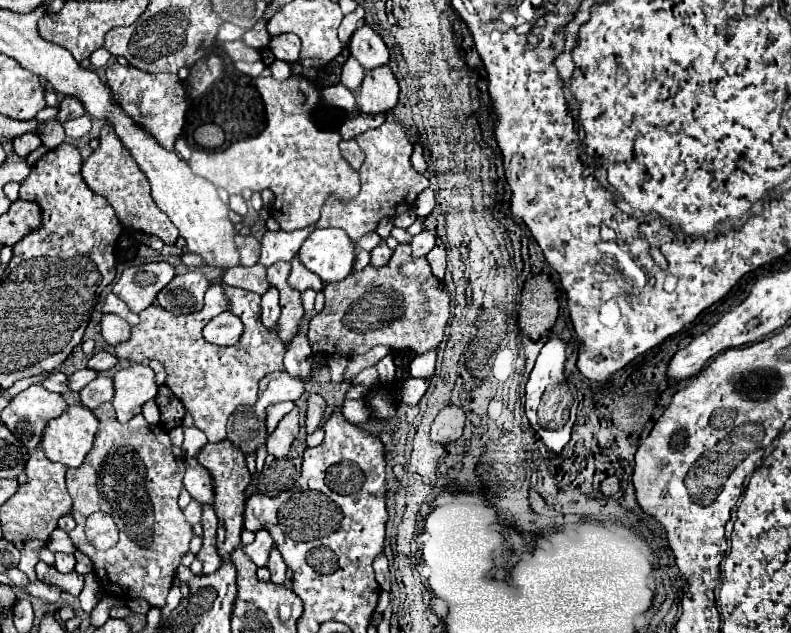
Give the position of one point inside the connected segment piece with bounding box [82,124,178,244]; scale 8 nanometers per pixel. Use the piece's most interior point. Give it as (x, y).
(110, 170)

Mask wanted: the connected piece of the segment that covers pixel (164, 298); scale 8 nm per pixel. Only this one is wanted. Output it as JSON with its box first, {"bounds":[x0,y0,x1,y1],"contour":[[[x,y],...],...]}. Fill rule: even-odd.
{"bounds":[156,272,210,314],"contour":[[[188,272],[176,276],[168,288],[164,288],[156,300],[162,308],[168,308],[172,314],[192,314],[200,312],[204,306],[204,292],[210,288],[210,280],[200,272]]]}

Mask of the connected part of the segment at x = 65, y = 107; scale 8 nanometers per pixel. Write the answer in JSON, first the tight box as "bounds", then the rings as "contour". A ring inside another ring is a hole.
{"bounds":[58,96,86,122],"contour":[[[66,96],[62,102],[60,102],[60,112],[58,112],[58,122],[64,122],[64,120],[70,120],[70,118],[76,118],[76,116],[82,116],[86,114],[84,106],[80,104],[80,100],[72,98],[72,96]]]}

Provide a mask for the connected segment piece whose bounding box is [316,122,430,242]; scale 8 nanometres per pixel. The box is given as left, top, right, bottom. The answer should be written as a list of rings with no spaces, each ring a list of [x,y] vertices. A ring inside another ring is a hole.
[[[384,122],[380,128],[358,134],[354,140],[366,154],[366,160],[358,170],[360,192],[352,200],[340,200],[336,196],[326,198],[322,216],[316,224],[316,228],[338,226],[338,228],[346,230],[354,242],[358,242],[364,234],[374,232],[382,218],[412,210],[418,194],[430,186],[430,180],[426,174],[420,174],[412,168],[410,156],[412,156],[414,144],[408,136],[408,130],[402,124]]]

